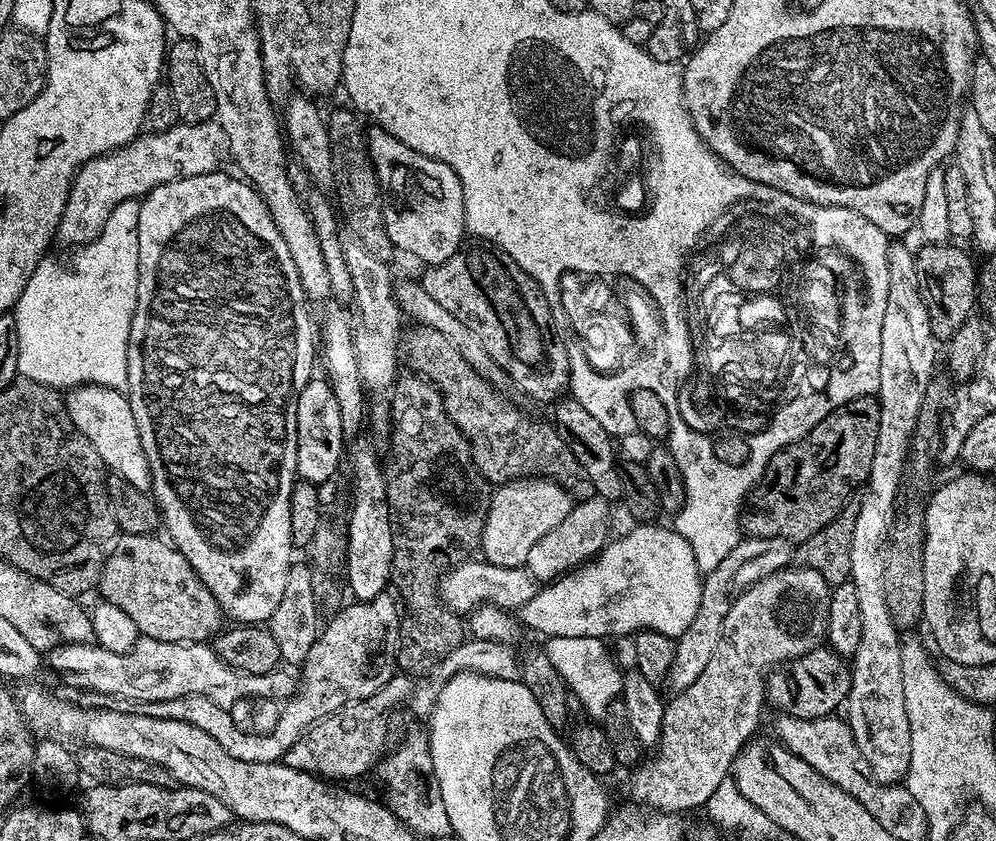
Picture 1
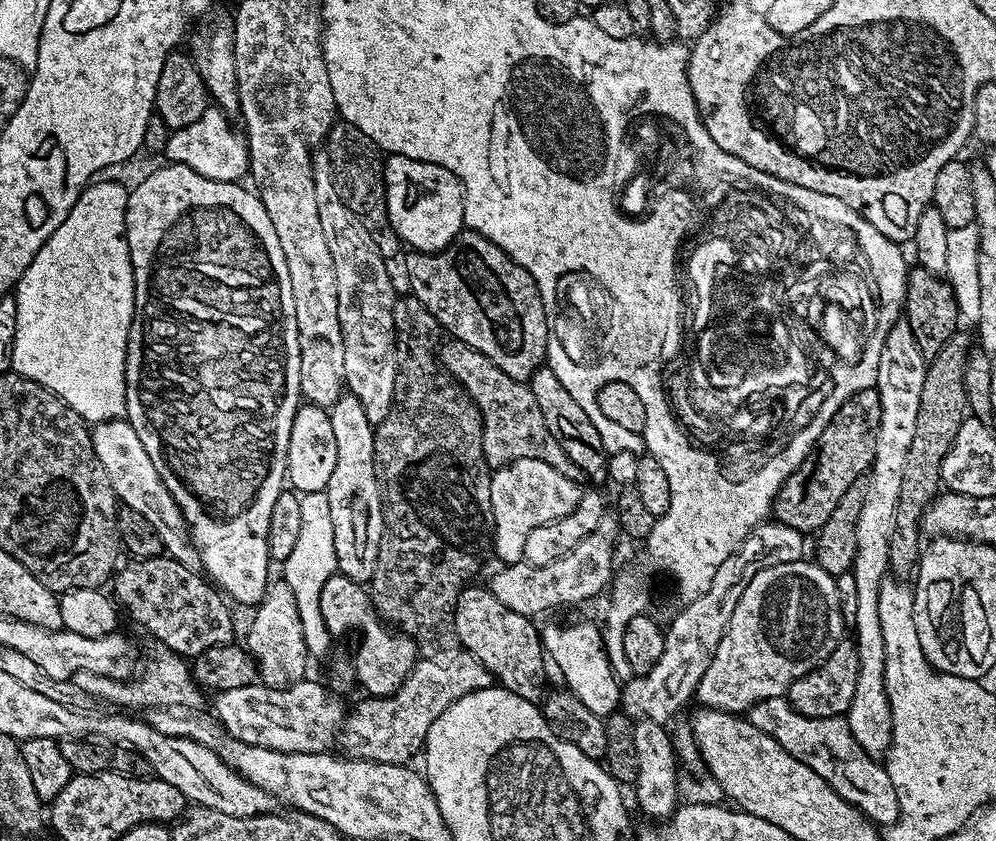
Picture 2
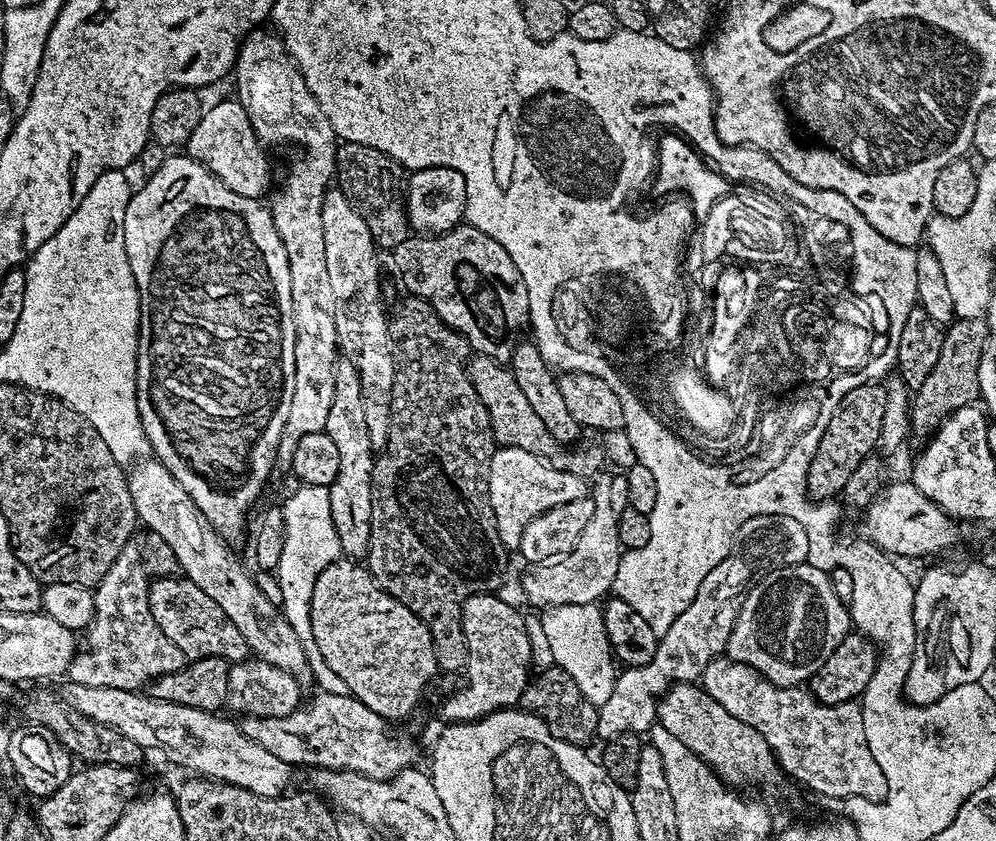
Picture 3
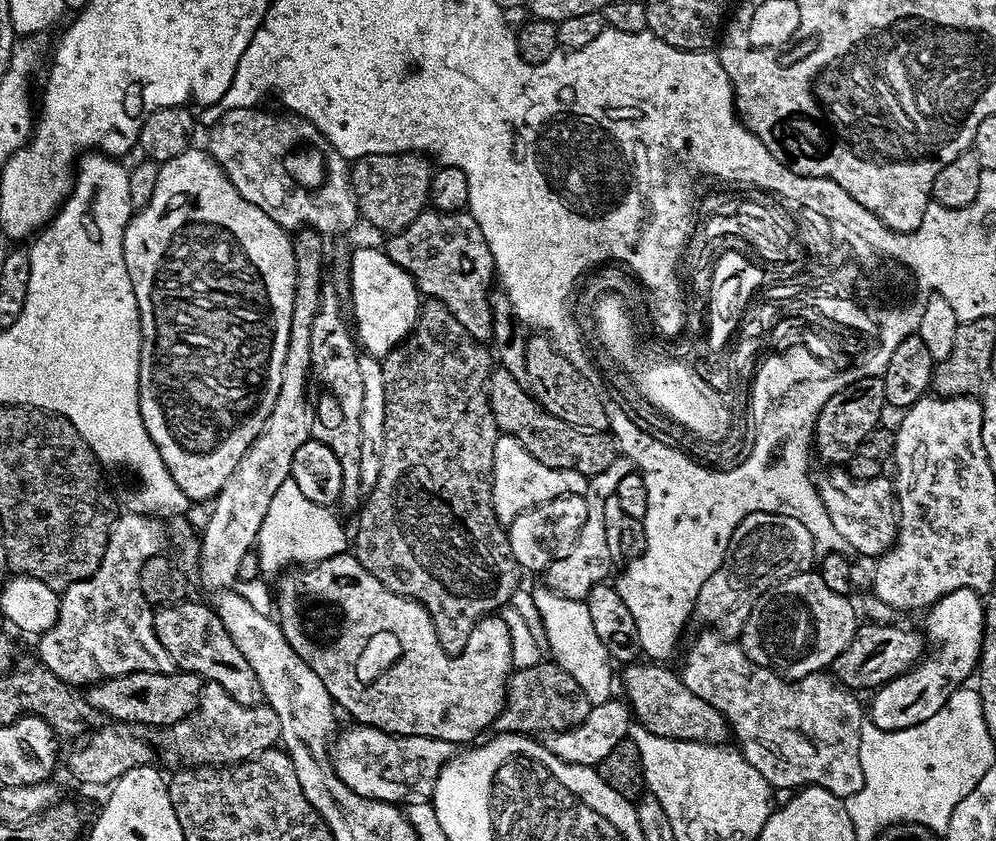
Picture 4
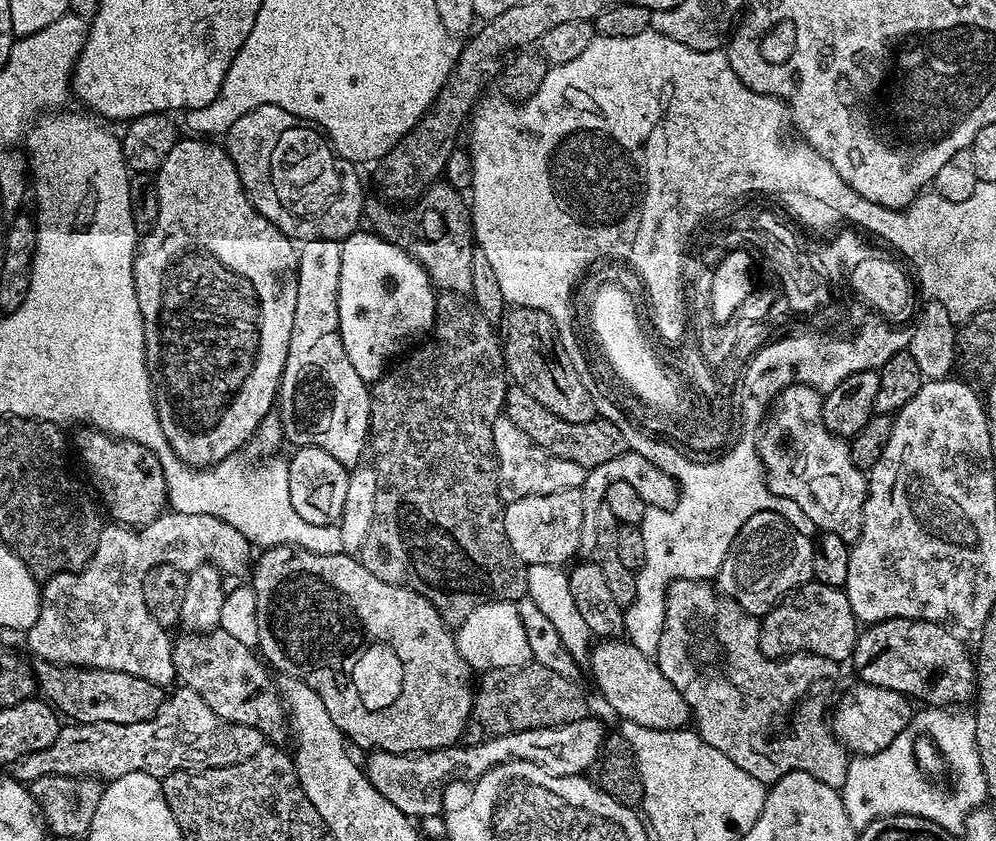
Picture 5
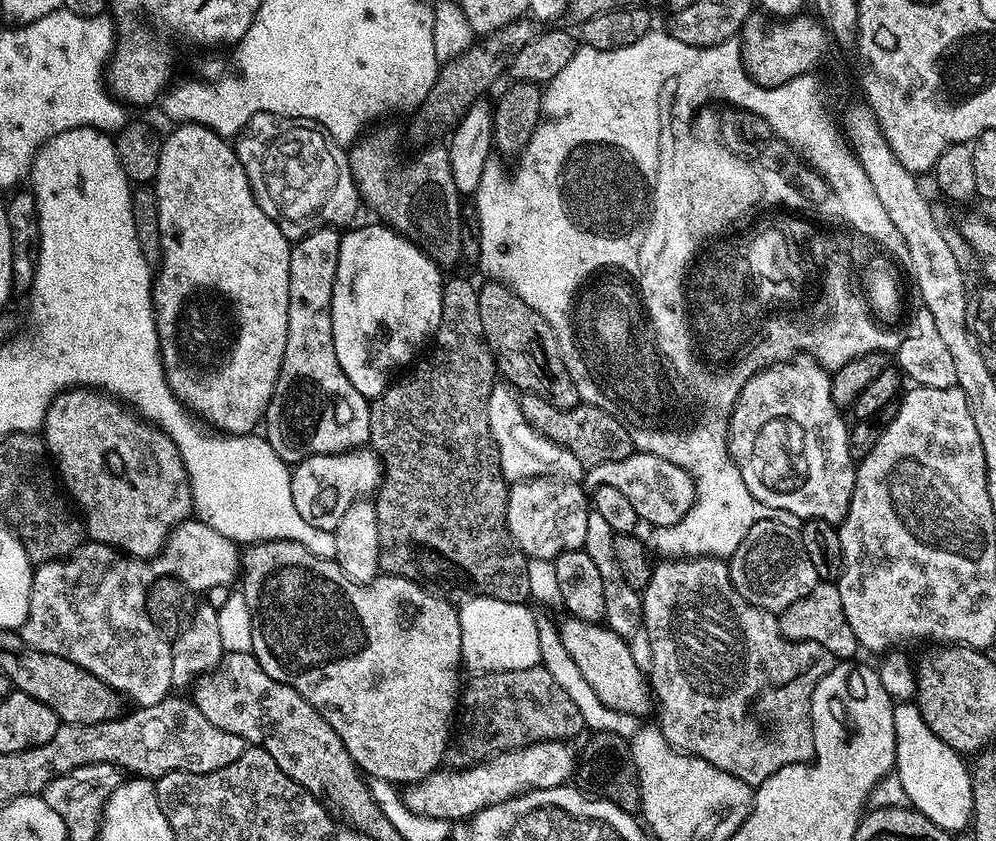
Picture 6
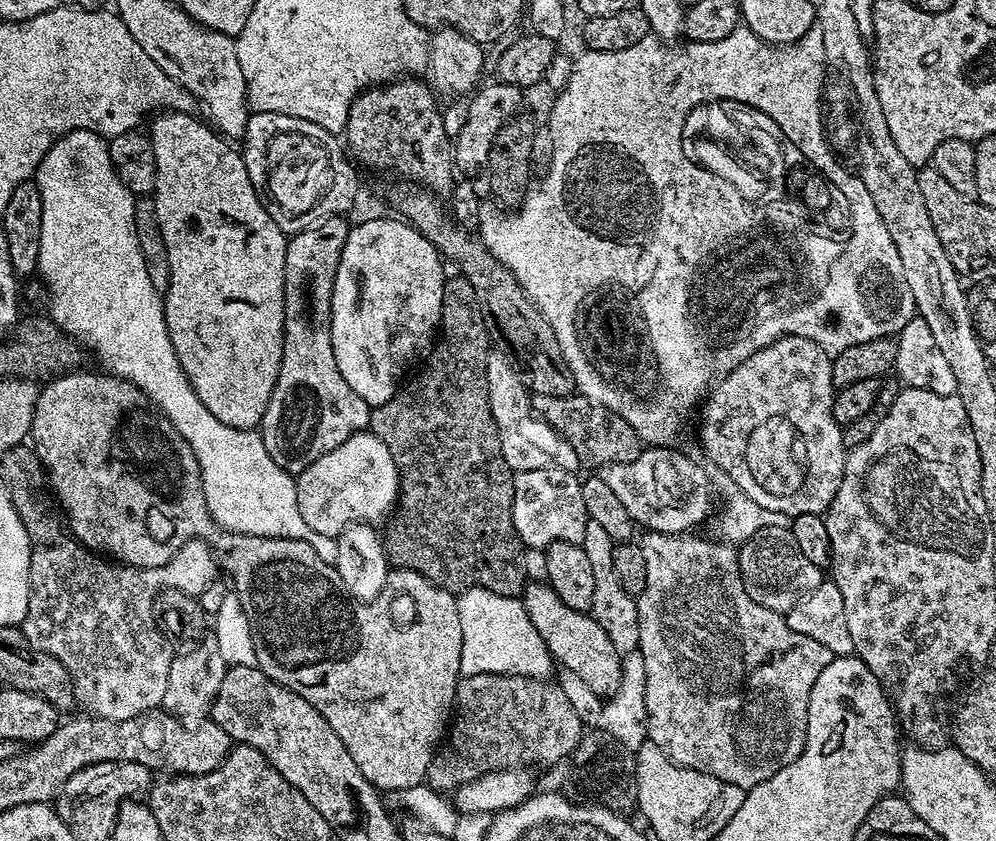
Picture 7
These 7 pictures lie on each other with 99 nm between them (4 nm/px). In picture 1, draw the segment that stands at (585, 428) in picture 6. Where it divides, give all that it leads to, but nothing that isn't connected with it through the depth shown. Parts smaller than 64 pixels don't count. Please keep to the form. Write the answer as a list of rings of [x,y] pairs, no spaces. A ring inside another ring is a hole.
[[[412,326],[408,333],[407,331],[403,333],[398,348],[402,353],[403,363],[405,360],[412,367],[409,369],[413,373],[430,381],[442,394],[446,414],[450,414],[450,418],[456,423],[458,430],[468,439],[474,466],[484,475],[489,485],[510,484],[514,480],[525,478],[543,478],[553,480],[558,486],[562,486],[576,502],[596,495],[590,478],[586,478],[586,470],[582,470],[578,458],[574,458],[570,446],[566,446],[564,437],[556,431],[555,427],[551,423],[543,424],[540,420],[531,420],[526,413],[519,412],[510,401],[503,400],[496,393],[499,391],[489,384],[487,378],[479,376],[474,370],[474,366],[470,366],[470,362],[466,362],[466,358],[462,358],[462,354],[458,354],[456,347],[442,334],[438,334],[438,330]]]

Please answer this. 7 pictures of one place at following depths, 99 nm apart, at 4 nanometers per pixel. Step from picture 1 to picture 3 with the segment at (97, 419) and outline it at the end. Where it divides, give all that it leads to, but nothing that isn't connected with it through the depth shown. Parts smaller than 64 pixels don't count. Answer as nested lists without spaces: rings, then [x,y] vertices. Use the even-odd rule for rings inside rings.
[[[155,458],[141,459],[131,465],[126,479],[137,521],[147,531],[162,538],[166,546],[174,552],[179,571],[187,580],[194,582],[202,594],[212,598],[222,610],[224,617],[234,625],[244,639],[245,649],[255,659],[265,660],[273,668],[283,672],[307,669],[303,641],[286,622],[274,624],[275,603],[260,593],[260,588],[236,565],[234,557],[229,556],[222,538],[204,523],[203,516],[194,502],[178,486],[178,482]]]

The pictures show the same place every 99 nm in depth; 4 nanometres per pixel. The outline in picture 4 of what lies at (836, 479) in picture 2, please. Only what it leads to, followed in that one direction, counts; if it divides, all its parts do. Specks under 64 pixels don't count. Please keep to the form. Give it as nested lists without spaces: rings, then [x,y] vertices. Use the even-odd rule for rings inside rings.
[[[867,376],[850,382],[846,388],[838,390],[830,402],[826,402],[816,419],[816,431],[814,433],[814,452],[822,459],[829,460],[832,466],[847,465],[858,446],[872,431],[881,427],[880,415],[886,412],[884,403],[884,378],[883,376]]]

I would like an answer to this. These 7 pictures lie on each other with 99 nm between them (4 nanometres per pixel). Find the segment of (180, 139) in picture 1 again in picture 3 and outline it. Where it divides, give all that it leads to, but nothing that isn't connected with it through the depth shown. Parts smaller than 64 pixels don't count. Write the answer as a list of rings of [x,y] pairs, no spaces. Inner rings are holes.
[[[235,98],[220,100],[216,105],[205,107],[204,116],[194,126],[186,145],[186,155],[210,170],[234,194],[242,194],[251,200],[260,200],[268,188],[268,156],[250,126],[246,110]],[[265,152],[265,153],[264,153]]]

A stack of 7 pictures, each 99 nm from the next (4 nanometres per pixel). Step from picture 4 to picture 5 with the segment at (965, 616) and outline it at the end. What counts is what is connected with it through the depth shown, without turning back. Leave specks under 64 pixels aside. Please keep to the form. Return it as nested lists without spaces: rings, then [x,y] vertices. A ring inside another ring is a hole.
[[[857,683],[857,688],[852,688],[840,700],[840,705],[835,708],[830,716],[830,723],[837,740],[848,749],[849,753],[861,756],[872,756],[881,752],[896,736],[905,735],[908,723],[912,720],[912,708],[909,697],[903,692],[892,689],[879,688],[878,686]]]

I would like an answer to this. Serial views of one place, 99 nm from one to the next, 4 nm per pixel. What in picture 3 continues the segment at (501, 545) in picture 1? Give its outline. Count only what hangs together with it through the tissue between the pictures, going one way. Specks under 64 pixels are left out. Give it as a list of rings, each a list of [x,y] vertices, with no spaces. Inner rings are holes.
[[[497,447],[492,453],[488,497],[498,526],[498,538],[509,550],[519,549],[522,530],[526,530],[526,526],[530,526],[530,522],[538,518],[538,514],[559,504],[574,502],[589,495],[589,492],[590,484],[585,477],[566,474],[566,470],[554,470],[554,466],[526,450]]]

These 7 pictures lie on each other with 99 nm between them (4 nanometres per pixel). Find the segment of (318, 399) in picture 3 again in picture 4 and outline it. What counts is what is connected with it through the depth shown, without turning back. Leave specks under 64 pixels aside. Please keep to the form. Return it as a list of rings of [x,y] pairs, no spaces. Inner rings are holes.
[[[300,230],[295,233],[292,241],[292,249],[294,250],[294,258],[296,259],[296,289],[294,290],[294,310],[290,318],[290,338],[286,346],[286,362],[282,362],[282,386],[278,390],[278,402],[274,402],[274,410],[270,410],[270,414],[266,418],[266,426],[262,426],[262,430],[258,434],[258,438],[250,446],[250,450],[246,450],[246,454],[238,462],[238,466],[234,466],[234,474],[230,474],[230,478],[226,482],[226,486],[222,486],[222,490],[217,492],[214,499],[211,501],[212,513],[208,516],[208,521],[204,524],[204,537],[199,537],[198,540],[198,569],[200,568],[200,580],[206,587],[211,590],[228,590],[237,583],[238,566],[241,565],[241,559],[245,557],[247,552],[253,551],[256,536],[262,530],[262,522],[266,518],[266,514],[270,510],[270,502],[274,498],[274,494],[278,494],[278,486],[282,486],[282,482],[286,482],[292,475],[292,463],[294,462],[294,454],[298,454],[298,446],[302,446],[312,434],[312,418],[314,415],[313,409],[310,407],[308,396],[308,380],[310,384],[310,326],[314,326],[314,314],[318,314],[320,309],[320,298],[322,295],[322,287],[320,288],[320,271],[324,268],[324,244],[320,233],[311,230]]]

